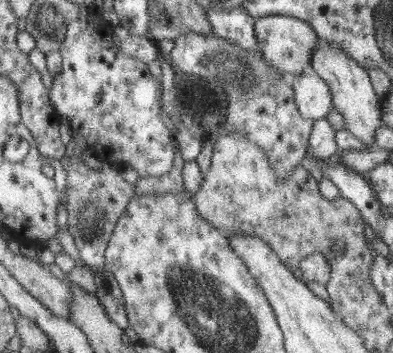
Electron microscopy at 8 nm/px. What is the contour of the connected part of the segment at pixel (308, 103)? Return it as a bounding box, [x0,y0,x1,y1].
[291,65,334,120]

